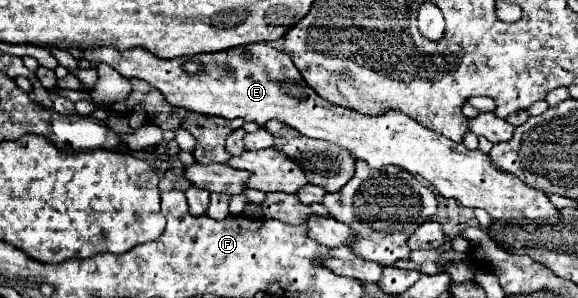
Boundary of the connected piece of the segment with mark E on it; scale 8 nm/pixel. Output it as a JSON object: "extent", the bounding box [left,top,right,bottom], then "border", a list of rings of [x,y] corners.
{"extent":[83,43,559,221],"border":[[[269,43],[243,45],[219,53],[199,53],[177,59],[161,59],[145,47],[129,51],[97,47],[83,51],[83,59],[91,63],[107,63],[127,79],[141,79],[149,83],[163,93],[167,103],[175,107],[223,119],[241,117],[257,125],[277,119],[305,137],[333,141],[349,149],[357,159],[367,161],[369,167],[381,169],[385,165],[397,165],[411,175],[427,179],[439,195],[453,197],[463,207],[485,209],[491,219],[509,221],[521,217],[559,217],[559,211],[551,205],[545,193],[525,185],[515,175],[497,169],[489,155],[479,149],[467,151],[463,143],[455,143],[399,111],[387,111],[385,115],[371,117],[325,101],[303,81],[289,55]]]}

